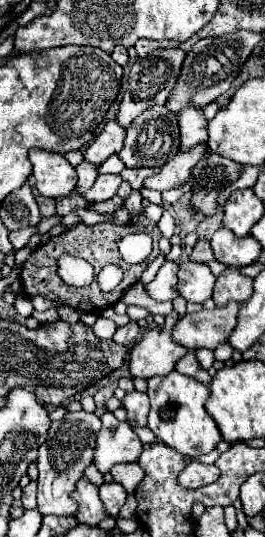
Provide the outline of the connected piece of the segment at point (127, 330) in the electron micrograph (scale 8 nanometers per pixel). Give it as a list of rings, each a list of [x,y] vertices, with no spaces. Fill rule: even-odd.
[[[129,322],[129,324],[117,328],[117,332],[113,336],[113,342],[127,346],[127,344],[133,344],[137,338],[139,338],[139,324],[137,322]]]

